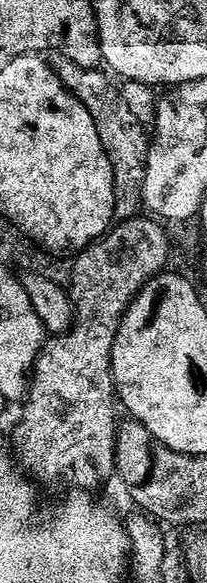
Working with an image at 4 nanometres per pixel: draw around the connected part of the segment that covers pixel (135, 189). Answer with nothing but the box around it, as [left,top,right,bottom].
[93,97,149,217]

